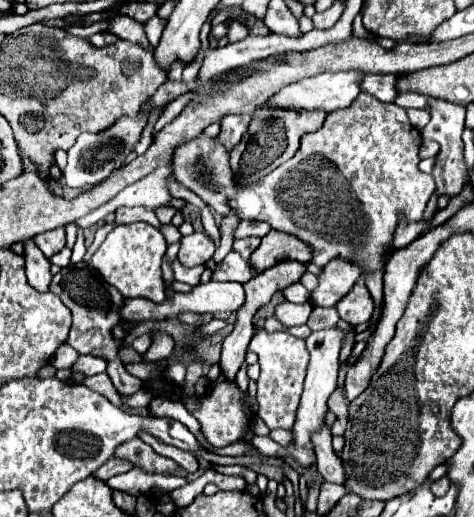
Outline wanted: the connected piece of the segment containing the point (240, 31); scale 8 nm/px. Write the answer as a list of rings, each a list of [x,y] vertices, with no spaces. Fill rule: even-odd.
[[[237,19],[231,23],[230,31],[227,35],[227,38],[230,43],[240,41],[247,36],[248,32],[246,28],[243,25],[241,25]]]

